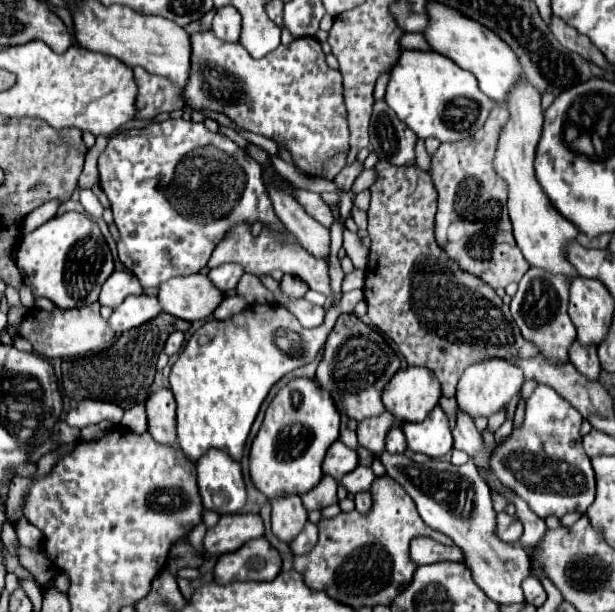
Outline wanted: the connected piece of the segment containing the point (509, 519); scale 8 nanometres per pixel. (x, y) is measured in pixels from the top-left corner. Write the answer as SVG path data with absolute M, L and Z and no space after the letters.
M497 513L497 535L501 537L501 541L515 543L519 541L521 533L523 533L523 525L519 523L517 517L507 513Z

